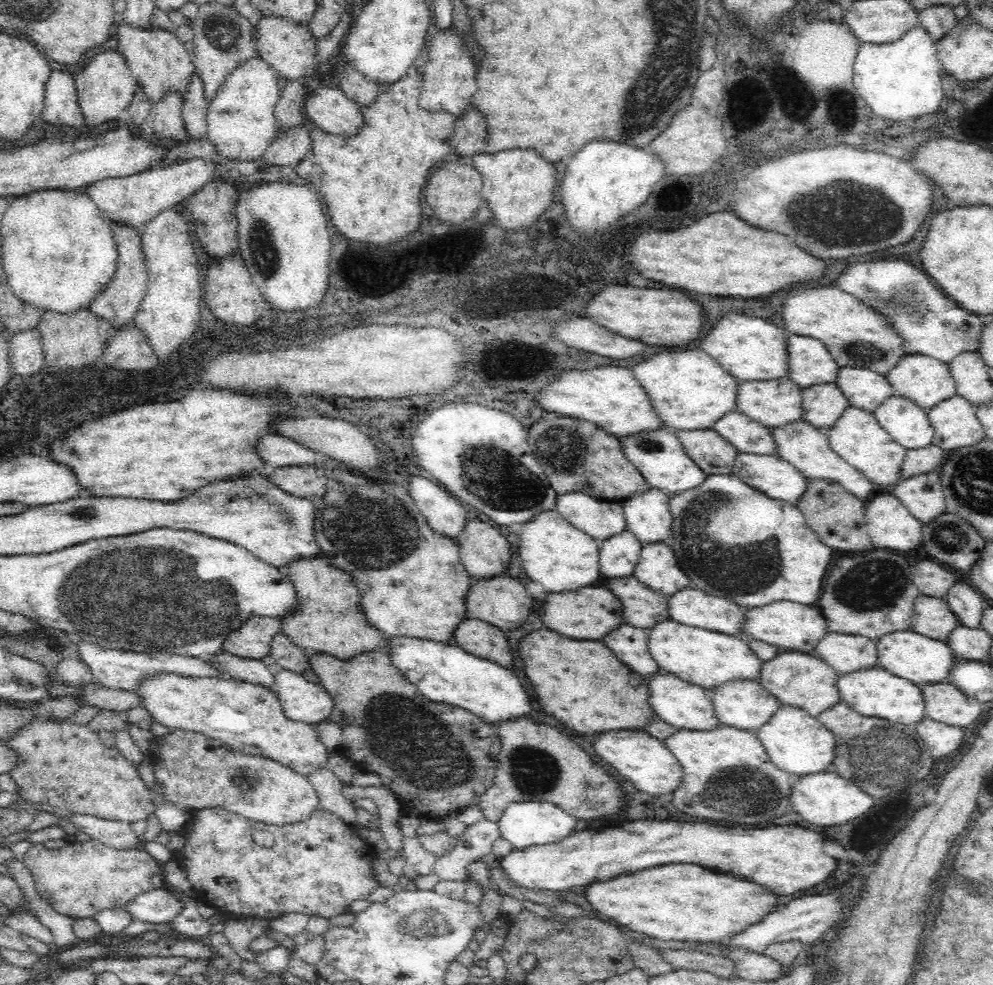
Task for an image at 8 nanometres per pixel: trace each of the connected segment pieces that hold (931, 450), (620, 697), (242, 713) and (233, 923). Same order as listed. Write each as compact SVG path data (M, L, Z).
M932 443L918 450L907 450L904 462L900 466L898 480L906 480L918 474L927 474L930 470L938 472L938 466L945 462L946 456L947 452L944 449Z
M534 630L522 638L518 654L542 710L580 734L596 734L598 730L641 730L654 719L645 677L622 664L601 640L578 640L555 631Z
M169 671L146 674L131 687L138 695L140 706L148 710L152 720L168 728L194 730L232 746L234 750L245 751L246 754L262 755L281 762L284 766L298 771L298 774L310 774L314 770L325 768L328 752L318 739L315 725L306 724L288 718L282 710L281 702L275 692L262 685L253 685L232 678L212 676L193 676L172 674Z
M255 916L244 917L241 920L230 919L221 933L240 958L254 961L256 955L250 952L249 947L255 938L269 930L265 920L267 919Z

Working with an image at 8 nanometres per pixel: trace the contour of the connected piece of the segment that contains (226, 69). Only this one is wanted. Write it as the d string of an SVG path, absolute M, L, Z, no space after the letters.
M216 1L198 6L198 16L192 21L191 27L194 48L191 61L202 77L206 98L212 99L224 78L238 66L238 62L258 56L256 41L252 38L252 30L255 28L234 6L226 7Z

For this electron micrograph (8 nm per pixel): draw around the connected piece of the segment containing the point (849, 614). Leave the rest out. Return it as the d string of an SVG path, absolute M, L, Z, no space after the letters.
M890 550L862 552L854 558L842 558L826 569L822 598L816 604L826 620L828 630L875 641L884 634L908 631L914 617L914 601L920 596L908 578L910 566L904 556Z

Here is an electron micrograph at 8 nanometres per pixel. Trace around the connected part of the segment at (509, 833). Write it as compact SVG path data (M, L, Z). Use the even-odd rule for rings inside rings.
M522 799L508 802L502 817L497 823L501 838L504 838L515 850L523 850L533 845L559 842L560 839L576 832L576 818L566 813L552 802L538 802L537 799Z

